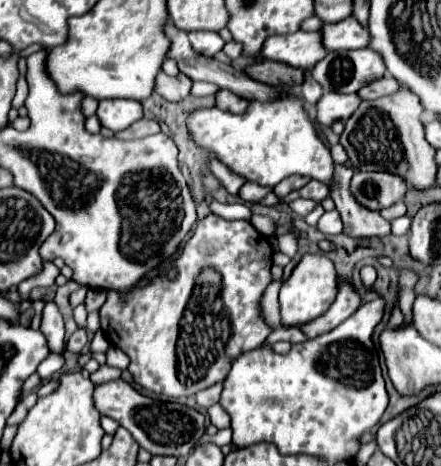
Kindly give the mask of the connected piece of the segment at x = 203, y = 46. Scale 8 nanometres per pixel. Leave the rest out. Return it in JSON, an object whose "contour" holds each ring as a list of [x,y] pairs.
{"contour":[[[191,31],[189,41],[191,41],[191,47],[197,53],[203,53],[205,57],[213,57],[225,45],[225,41],[219,37],[219,33],[213,33],[213,31]]]}

